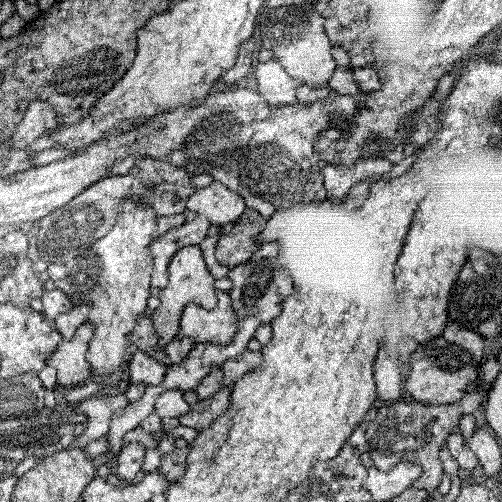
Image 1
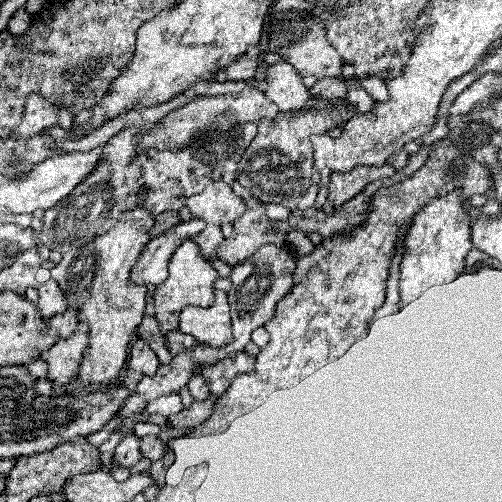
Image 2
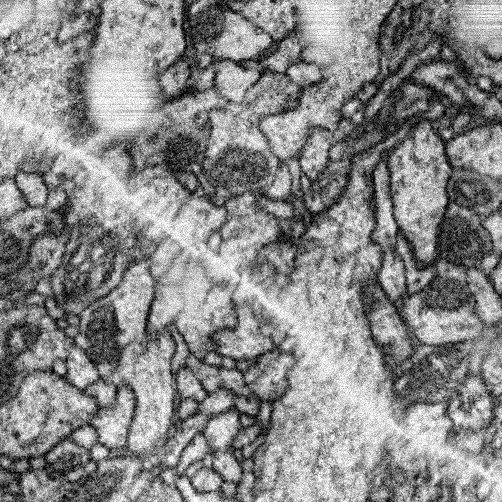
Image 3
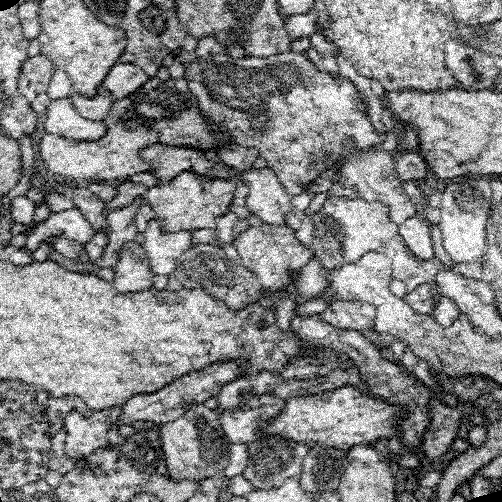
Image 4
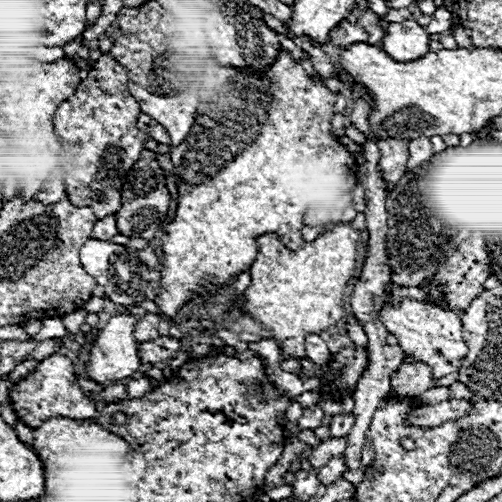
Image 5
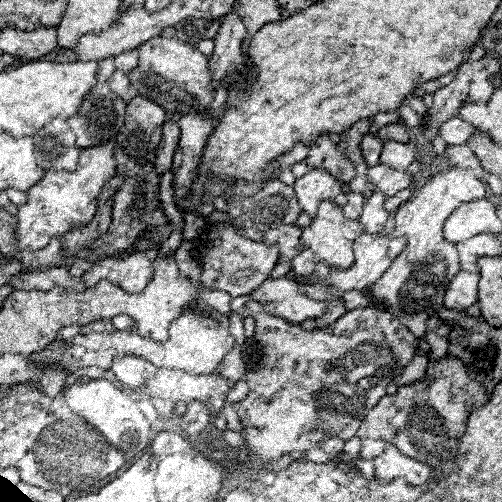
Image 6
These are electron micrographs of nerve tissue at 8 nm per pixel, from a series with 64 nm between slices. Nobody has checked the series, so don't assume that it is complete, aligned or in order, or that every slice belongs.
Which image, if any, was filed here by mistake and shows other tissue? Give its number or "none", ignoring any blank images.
5

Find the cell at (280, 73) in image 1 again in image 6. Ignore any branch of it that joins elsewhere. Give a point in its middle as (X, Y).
(130, 370)

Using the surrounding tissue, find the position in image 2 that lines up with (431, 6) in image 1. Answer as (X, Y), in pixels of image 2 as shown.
(439, 12)

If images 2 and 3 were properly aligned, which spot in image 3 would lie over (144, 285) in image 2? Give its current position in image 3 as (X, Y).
(166, 322)

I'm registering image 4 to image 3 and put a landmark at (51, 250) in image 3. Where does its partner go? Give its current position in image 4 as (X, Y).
(243, 46)

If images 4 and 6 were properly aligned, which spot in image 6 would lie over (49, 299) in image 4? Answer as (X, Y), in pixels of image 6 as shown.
(366, 79)

